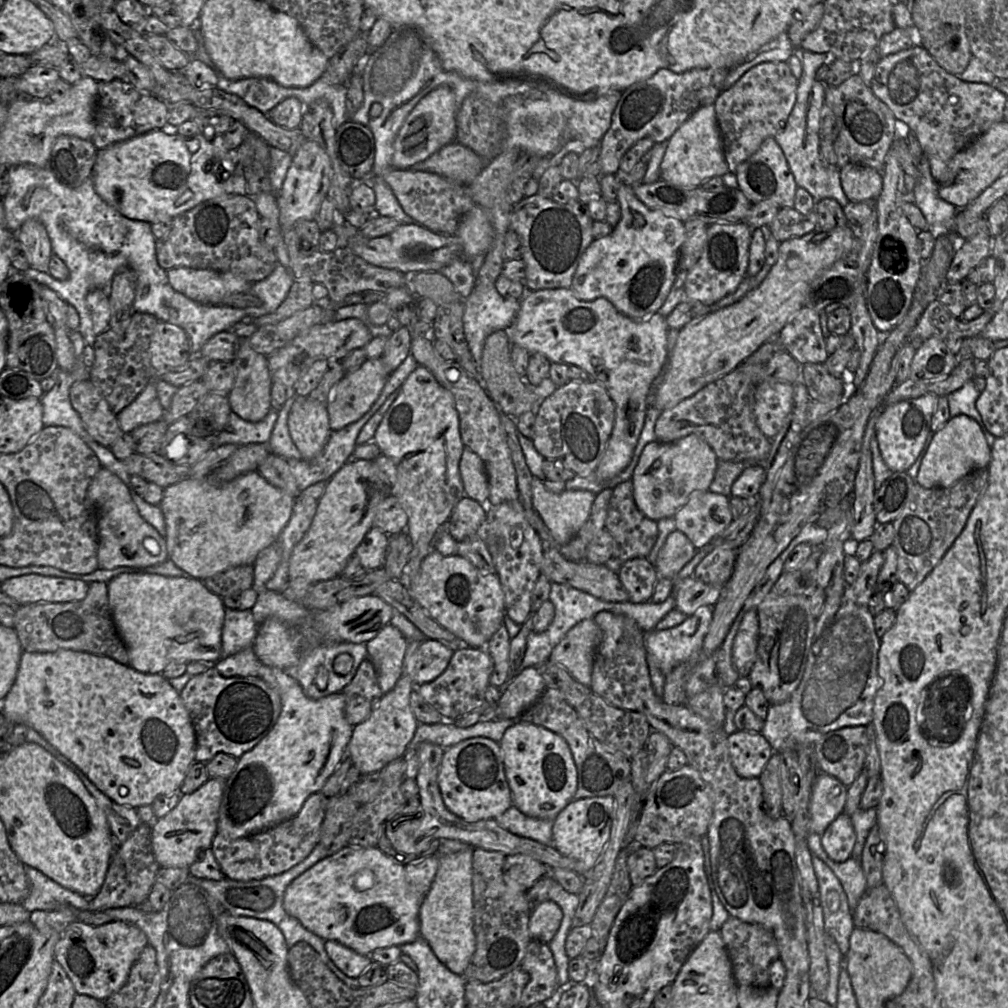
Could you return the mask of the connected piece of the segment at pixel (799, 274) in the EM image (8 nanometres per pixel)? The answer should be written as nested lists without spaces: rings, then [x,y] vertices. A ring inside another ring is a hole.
[[[848,225],[846,227],[835,227],[827,231],[814,230],[801,237],[794,237],[780,242],[777,259],[757,288],[748,292],[738,302],[696,318],[679,330],[675,346],[667,360],[667,372],[656,390],[651,406],[660,411],[674,407],[706,385],[731,372],[765,342],[772,339],[776,340],[783,326],[804,307],[805,298],[812,281],[823,270],[852,251],[854,241],[854,229]]]

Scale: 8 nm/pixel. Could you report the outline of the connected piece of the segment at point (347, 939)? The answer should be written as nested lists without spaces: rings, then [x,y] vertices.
[[[347,845],[296,877],[284,892],[283,907],[306,929],[324,940],[337,940],[366,955],[377,948],[412,942],[420,936],[418,916],[425,895],[410,885],[406,878],[405,865],[396,863],[378,847]]]

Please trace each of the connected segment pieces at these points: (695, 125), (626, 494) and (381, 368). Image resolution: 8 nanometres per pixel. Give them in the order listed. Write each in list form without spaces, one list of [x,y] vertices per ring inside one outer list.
[[[713,104],[698,108],[670,137],[660,164],[660,179],[686,188],[700,187],[701,183],[711,177],[722,177],[728,172]]]
[[[631,479],[619,483],[612,491],[605,520],[605,529],[610,533],[614,541],[613,558],[625,562],[637,557],[647,557],[657,540],[657,521],[647,518],[637,508]]]
[[[380,358],[367,359],[358,369],[347,373],[336,384],[326,403],[331,431],[356,422],[368,412],[381,394],[390,374]]]

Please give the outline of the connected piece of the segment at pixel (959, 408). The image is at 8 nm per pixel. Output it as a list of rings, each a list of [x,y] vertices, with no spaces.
[[[971,379],[967,380],[961,388],[946,397],[948,398],[950,416],[955,417],[964,414],[974,419],[981,427],[987,443],[991,448],[994,445],[996,437],[986,429],[982,417],[976,408],[976,401],[980,394],[981,392],[977,390]]]

